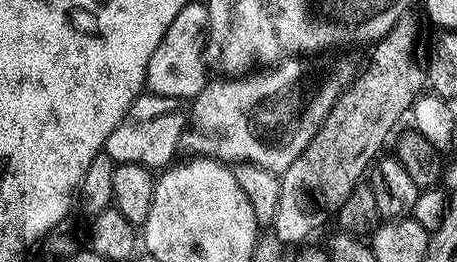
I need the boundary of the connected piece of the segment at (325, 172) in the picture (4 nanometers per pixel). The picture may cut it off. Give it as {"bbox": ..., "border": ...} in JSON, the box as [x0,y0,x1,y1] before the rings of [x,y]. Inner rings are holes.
{"bbox":[272,17,427,245],"border":[[[403,17],[396,21],[396,25],[392,25],[392,29],[386,34],[383,39],[377,40],[377,43],[373,46],[374,49],[374,64],[371,65],[369,71],[368,68],[363,70],[355,82],[351,85],[350,90],[344,92],[335,103],[335,107],[328,113],[327,120],[324,121],[322,128],[312,138],[311,144],[305,149],[302,156],[298,157],[292,165],[288,166],[288,169],[280,175],[282,184],[280,185],[280,201],[276,204],[276,213],[274,214],[274,222],[272,224],[273,238],[279,239],[282,243],[287,245],[302,245],[307,242],[306,239],[313,233],[317,227],[322,227],[326,222],[331,222],[332,217],[337,216],[340,205],[344,205],[344,201],[348,201],[348,193],[352,193],[352,189],[357,187],[359,183],[363,182],[364,176],[369,172],[375,159],[379,158],[383,154],[382,146],[387,143],[391,138],[390,130],[397,125],[404,116],[411,110],[411,107],[418,99],[419,95],[423,94],[424,88],[427,86],[426,82],[426,68],[420,62],[420,55],[418,59],[418,27],[410,20],[410,17]]]}

